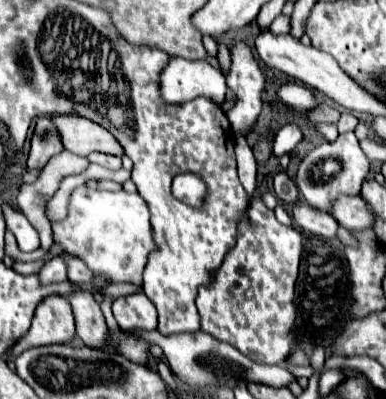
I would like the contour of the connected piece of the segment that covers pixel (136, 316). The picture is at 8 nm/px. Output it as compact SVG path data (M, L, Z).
M137 291L127 297L117 297L113 301L113 315L123 331L153 331L157 327L155 305L147 299L147 295L143 295L143 291Z

